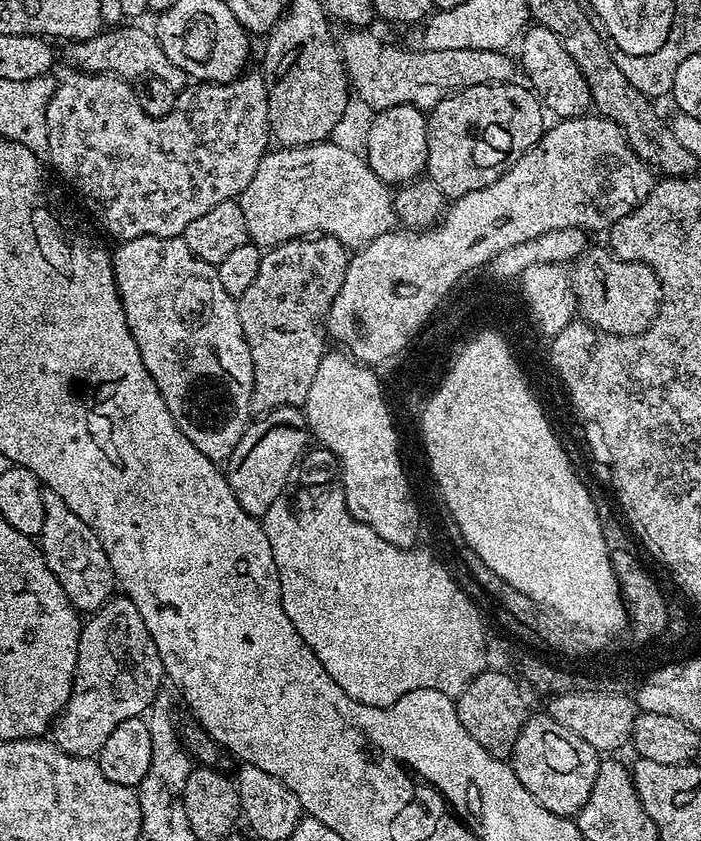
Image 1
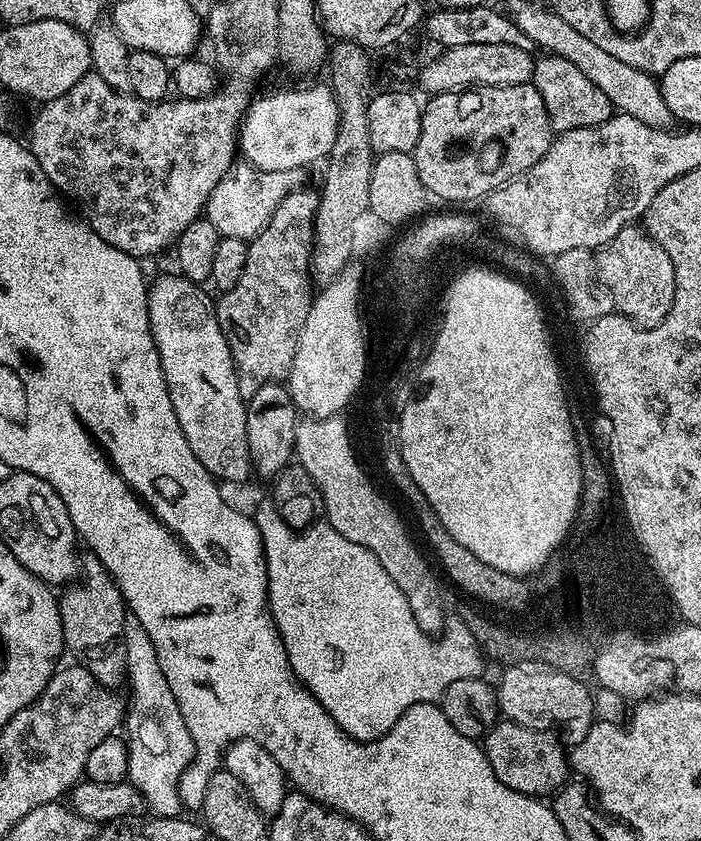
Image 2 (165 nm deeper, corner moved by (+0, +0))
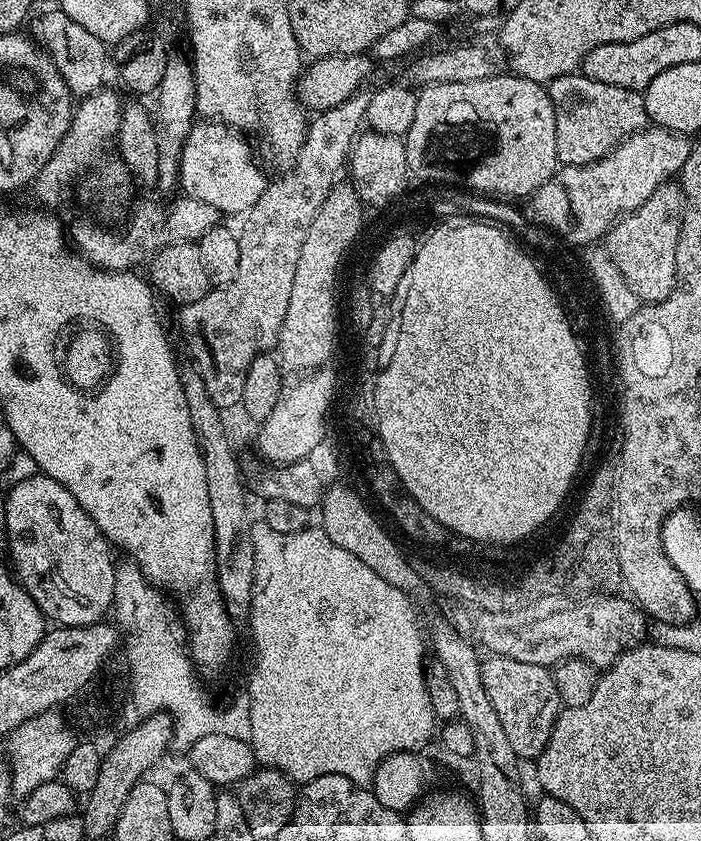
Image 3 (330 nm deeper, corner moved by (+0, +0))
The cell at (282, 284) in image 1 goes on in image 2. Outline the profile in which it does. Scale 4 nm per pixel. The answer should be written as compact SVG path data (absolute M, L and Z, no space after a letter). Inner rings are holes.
M301 186L288 194L274 210L270 222L252 240L248 241L246 270L238 278L238 286L223 293L215 301L216 317L220 329L228 339L232 357L236 363L240 394L251 398L264 384L287 381L294 366L294 354L298 350L298 338L302 326L312 309L314 277L312 271L312 239L316 233L316 211L320 205L320 193L315 187Z

